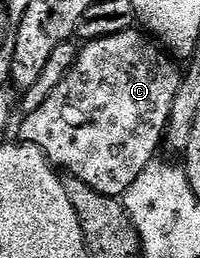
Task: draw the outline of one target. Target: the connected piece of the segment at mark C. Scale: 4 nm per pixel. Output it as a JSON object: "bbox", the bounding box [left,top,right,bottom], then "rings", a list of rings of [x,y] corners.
{"bbox":[17,29,183,197],"rings":[[[138,29],[83,42],[76,61],[64,77],[64,81],[60,81],[60,85],[56,85],[56,89],[52,89],[52,93],[48,93],[48,101],[44,101],[44,105],[40,105],[40,109],[36,109],[31,115],[27,115],[21,120],[23,123],[18,127],[17,138],[21,142],[32,144],[33,147],[39,147],[55,168],[61,169],[66,175],[75,175],[77,179],[84,181],[84,185],[88,185],[96,193],[121,197],[126,194],[126,190],[130,188],[132,181],[136,181],[136,177],[140,177],[140,173],[144,173],[147,165],[155,162],[157,155],[154,154],[157,153],[158,146],[160,148],[163,146],[166,125],[170,122],[170,114],[172,113],[172,105],[176,101],[176,93],[182,84],[183,72],[180,67],[178,71],[177,65],[179,66],[173,58],[168,57],[167,52],[149,34]]]}

